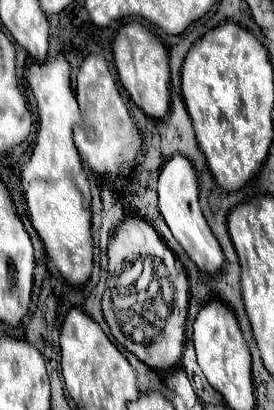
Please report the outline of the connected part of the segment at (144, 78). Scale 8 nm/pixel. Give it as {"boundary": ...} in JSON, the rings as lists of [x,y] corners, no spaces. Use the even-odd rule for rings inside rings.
{"boundary":[[[127,23],[119,29],[113,41],[113,59],[119,81],[131,95],[131,99],[137,103],[137,107],[151,119],[163,119],[171,107],[169,55],[165,45],[141,23]]]}

